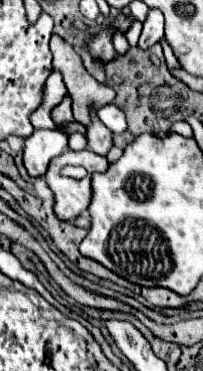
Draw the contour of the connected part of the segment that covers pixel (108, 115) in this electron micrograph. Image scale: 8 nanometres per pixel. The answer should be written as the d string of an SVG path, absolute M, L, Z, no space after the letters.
M113 103L101 107L99 117L101 117L101 121L103 121L113 133L123 133L123 131L127 129L127 121L125 121L123 113L121 113Z

